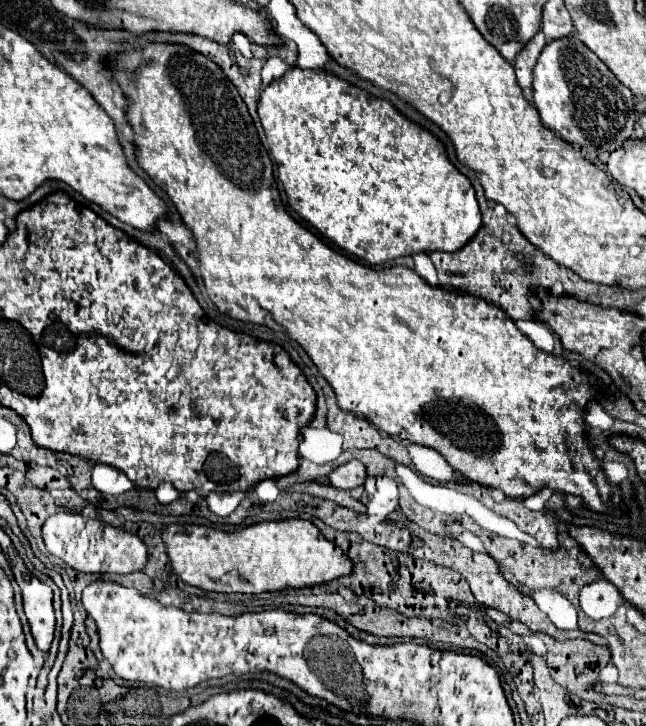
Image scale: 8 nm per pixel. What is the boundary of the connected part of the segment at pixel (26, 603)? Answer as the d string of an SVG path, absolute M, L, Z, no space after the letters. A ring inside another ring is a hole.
M45 584L19 586L23 590L23 608L31 626L33 640L41 652L51 648L55 636L55 612L53 612L53 590Z

